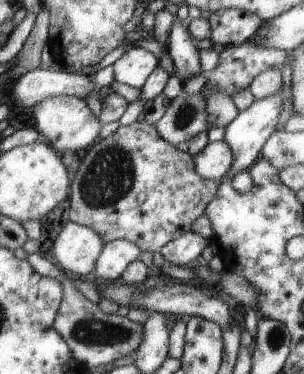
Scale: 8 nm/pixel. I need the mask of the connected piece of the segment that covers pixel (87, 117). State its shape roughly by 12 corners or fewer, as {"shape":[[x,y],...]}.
{"shape":[[47,97],[31,107],[42,140],[84,153],[102,123],[85,99]]}

